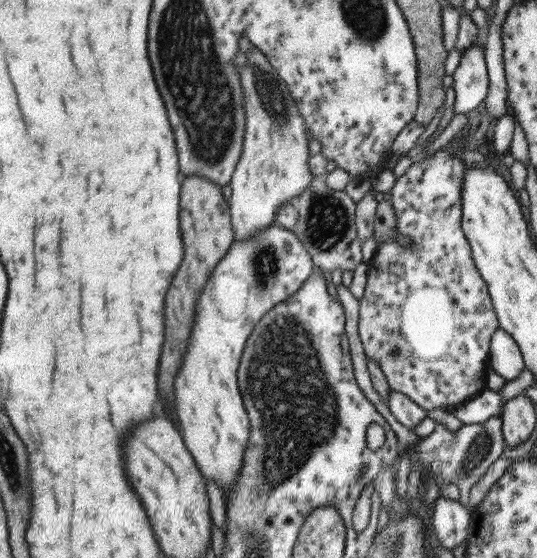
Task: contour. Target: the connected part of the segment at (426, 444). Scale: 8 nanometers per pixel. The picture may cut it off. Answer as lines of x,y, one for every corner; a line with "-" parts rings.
498,414
492,415
480,424
462,424
453,432
447,430
443,424
436,423
428,436
421,437
413,446
407,446
403,451
409,455
410,463
423,463
420,474
421,490
425,491
428,483
435,477
438,488
443,484
454,483
459,488
460,495
467,497
471,485
477,482
487,471
487,467
503,453
504,439
501,426
502,421

